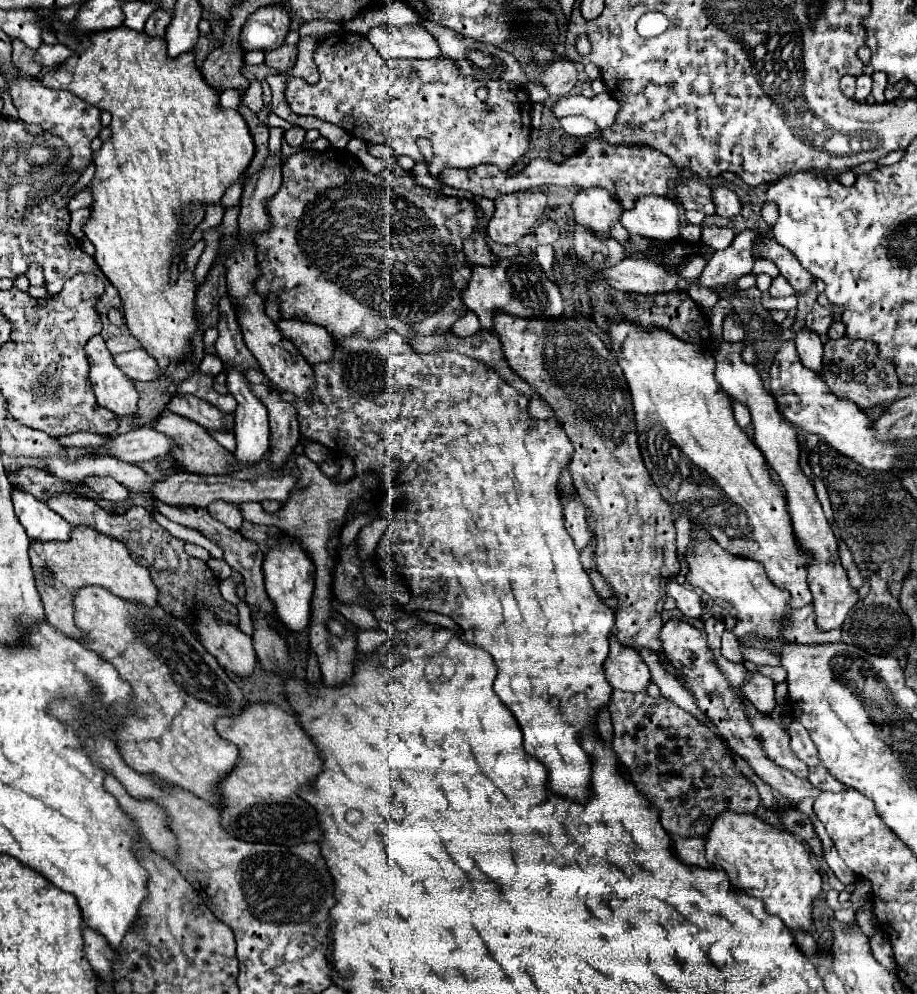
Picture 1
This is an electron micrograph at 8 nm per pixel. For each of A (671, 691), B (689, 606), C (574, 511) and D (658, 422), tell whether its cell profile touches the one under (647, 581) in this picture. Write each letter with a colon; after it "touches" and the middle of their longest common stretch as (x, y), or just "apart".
A: touches (659, 662)
B: touches (667, 586)
C: touches (586, 518)
D: touches (637, 433)

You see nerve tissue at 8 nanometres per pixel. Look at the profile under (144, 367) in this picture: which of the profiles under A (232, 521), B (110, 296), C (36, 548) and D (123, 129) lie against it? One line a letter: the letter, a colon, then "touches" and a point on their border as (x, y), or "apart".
A: apart
B: apart
C: apart
D: touches (153, 358)

